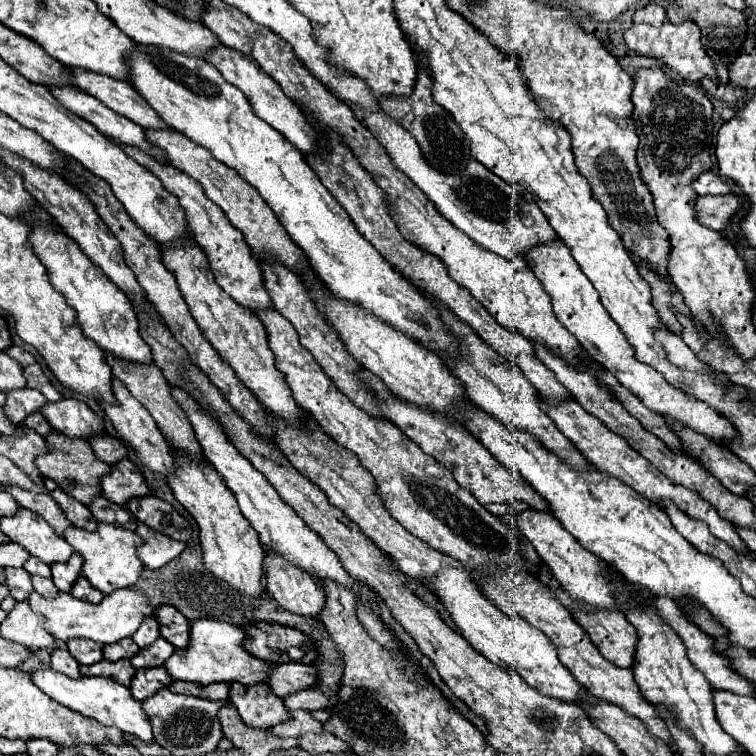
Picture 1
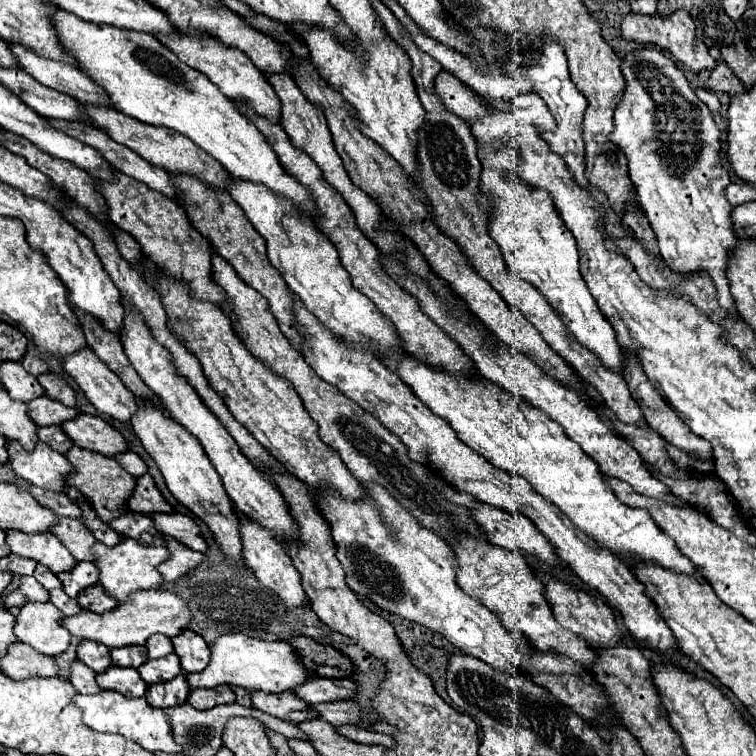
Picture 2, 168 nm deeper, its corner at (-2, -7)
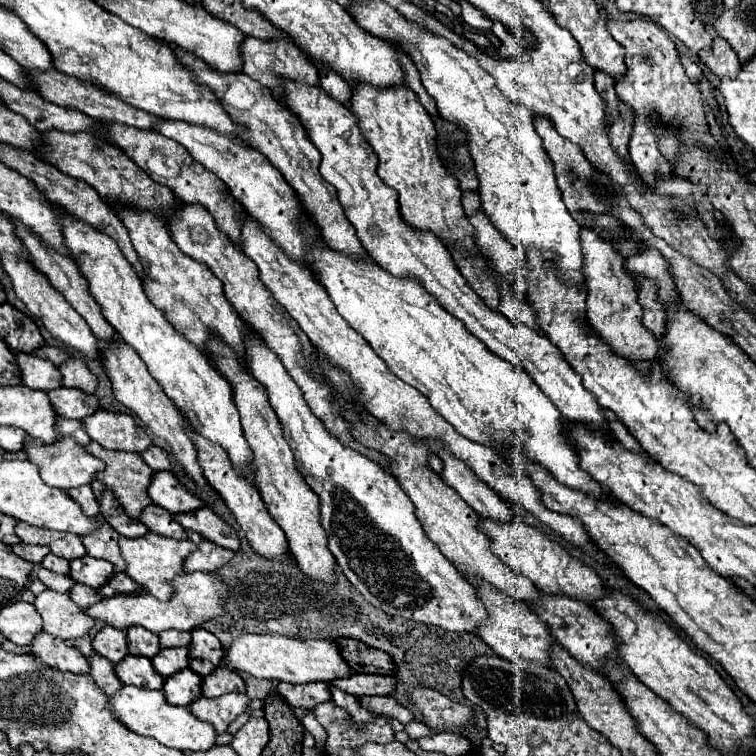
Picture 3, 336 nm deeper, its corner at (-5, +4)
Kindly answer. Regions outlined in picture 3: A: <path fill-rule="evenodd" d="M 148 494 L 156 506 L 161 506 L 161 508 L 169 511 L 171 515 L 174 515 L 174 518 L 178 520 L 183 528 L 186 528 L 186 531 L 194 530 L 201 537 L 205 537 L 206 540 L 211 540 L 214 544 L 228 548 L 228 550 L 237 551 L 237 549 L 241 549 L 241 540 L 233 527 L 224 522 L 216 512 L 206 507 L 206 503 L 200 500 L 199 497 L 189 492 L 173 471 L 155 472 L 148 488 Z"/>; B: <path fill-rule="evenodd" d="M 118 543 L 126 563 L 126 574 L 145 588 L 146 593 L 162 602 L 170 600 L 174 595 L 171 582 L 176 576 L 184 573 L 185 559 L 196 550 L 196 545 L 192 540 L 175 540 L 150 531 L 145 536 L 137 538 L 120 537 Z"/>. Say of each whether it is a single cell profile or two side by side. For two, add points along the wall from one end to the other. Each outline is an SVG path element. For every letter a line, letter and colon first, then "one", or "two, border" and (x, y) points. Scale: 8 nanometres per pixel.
A: two, border (205, 507), (198, 507), (194, 510), (174, 515)
B: one

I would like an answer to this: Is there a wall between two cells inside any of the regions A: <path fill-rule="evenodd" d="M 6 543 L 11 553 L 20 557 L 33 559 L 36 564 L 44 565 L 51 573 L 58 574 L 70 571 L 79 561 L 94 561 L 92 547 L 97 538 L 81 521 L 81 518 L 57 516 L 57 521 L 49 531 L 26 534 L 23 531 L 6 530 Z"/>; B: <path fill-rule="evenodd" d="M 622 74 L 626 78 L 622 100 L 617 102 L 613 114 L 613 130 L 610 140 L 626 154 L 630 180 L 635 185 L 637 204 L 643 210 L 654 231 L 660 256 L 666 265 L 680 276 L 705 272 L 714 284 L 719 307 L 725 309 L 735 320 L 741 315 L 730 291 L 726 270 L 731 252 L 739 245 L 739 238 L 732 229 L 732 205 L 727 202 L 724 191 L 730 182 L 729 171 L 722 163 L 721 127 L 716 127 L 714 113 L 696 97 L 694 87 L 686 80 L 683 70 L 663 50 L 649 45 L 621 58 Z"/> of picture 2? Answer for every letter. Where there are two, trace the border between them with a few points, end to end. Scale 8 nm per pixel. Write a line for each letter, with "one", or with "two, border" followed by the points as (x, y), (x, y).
A: two, border (49, 529), (64, 546), (76, 562)
B: one

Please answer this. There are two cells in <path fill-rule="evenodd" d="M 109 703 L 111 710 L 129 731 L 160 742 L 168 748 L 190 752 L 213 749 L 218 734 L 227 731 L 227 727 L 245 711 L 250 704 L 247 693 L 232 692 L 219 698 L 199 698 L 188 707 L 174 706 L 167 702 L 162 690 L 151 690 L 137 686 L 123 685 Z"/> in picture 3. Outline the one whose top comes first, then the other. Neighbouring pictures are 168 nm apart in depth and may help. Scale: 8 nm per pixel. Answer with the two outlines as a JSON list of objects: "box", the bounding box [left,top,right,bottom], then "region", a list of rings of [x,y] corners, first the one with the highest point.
[{"box":[109,685,217,753],"region":[[[123,685],[110,697],[109,703],[111,710],[129,731],[157,740],[168,748],[182,750],[183,753],[198,752],[213,749],[217,744],[217,734],[212,724],[198,720],[189,707],[169,704],[162,690]]]},{"box":[188,692,250,734],"region":[[[232,692],[223,694],[219,698],[199,698],[188,707],[190,712],[203,722],[212,724],[216,734],[223,734],[227,727],[245,711],[250,704],[247,693]]]}]

